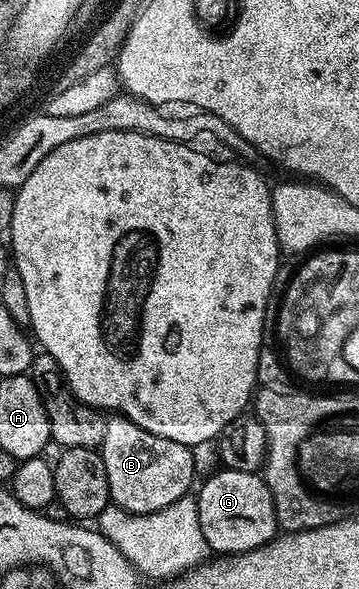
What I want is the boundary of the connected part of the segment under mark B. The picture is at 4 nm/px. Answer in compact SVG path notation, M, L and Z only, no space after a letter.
M106 417L99 453L103 468L107 468L110 499L132 514L150 514L162 510L167 504L186 497L194 489L194 451L175 440L152 434L130 418Z

